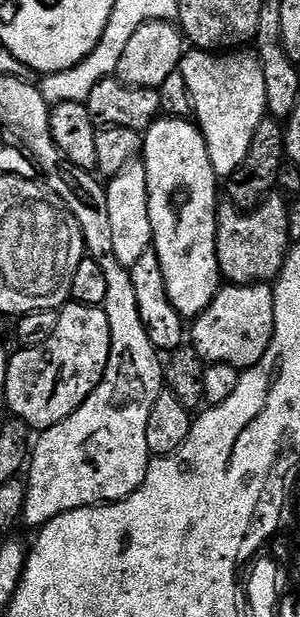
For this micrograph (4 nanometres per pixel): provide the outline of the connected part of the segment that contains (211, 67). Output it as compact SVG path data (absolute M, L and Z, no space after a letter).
M189 49L180 61L179 73L186 80L192 97L192 114L200 134L206 140L206 152L210 152L210 164L217 179L226 180L244 163L250 152L250 140L258 124L268 114L266 104L266 76L262 76L262 64L255 53L236 54L240 52L213 52L211 50Z

